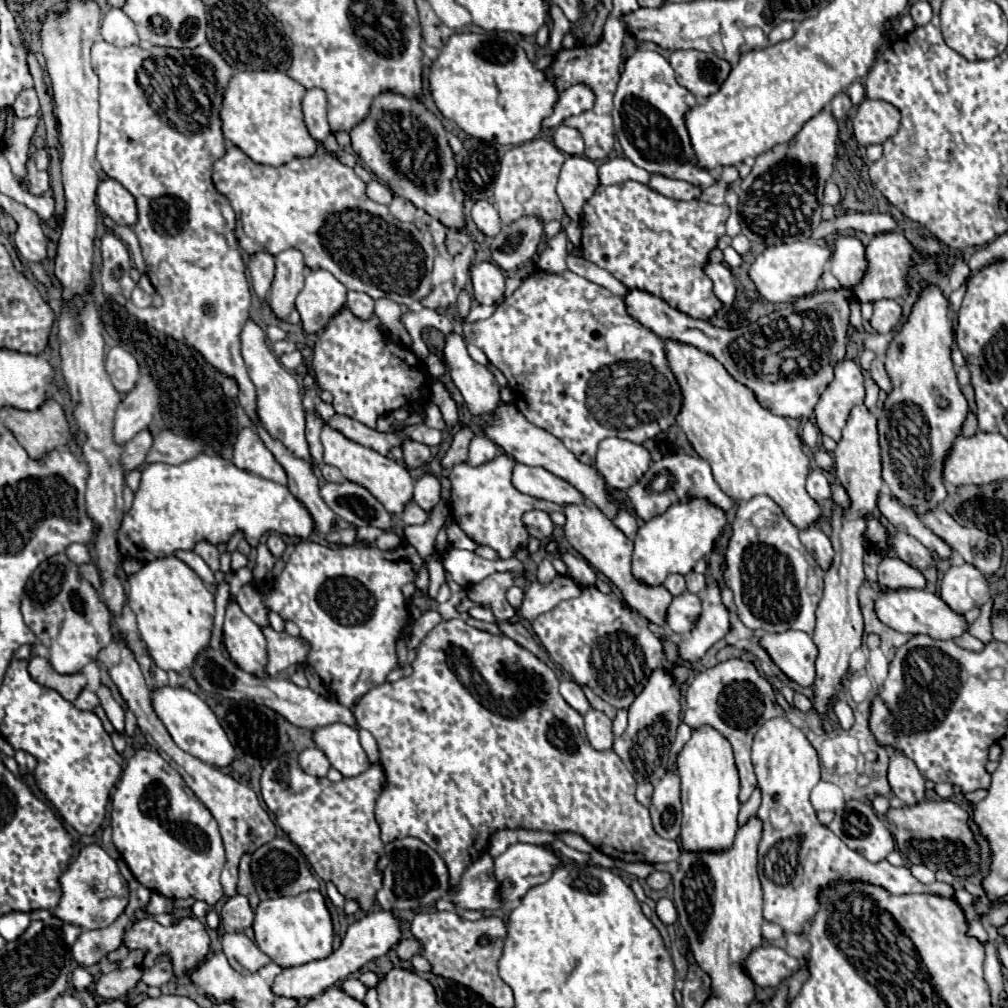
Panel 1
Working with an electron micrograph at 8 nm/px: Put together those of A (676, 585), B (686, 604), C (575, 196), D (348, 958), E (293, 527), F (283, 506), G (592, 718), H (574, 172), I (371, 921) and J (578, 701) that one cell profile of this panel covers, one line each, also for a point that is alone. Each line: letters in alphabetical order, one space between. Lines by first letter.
A
B
C H
D I
E F
G
J

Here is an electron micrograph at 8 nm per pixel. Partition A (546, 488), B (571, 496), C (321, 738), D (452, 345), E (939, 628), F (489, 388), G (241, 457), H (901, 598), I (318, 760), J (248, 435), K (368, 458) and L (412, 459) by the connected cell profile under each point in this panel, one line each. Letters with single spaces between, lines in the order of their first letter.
A B
C
D F
E H
G J
I
K
L

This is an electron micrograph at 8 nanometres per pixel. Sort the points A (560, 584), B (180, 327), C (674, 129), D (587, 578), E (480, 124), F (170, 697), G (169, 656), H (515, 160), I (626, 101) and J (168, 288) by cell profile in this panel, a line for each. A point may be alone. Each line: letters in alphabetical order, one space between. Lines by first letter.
A
B J
C I
D
E
F
G
H

